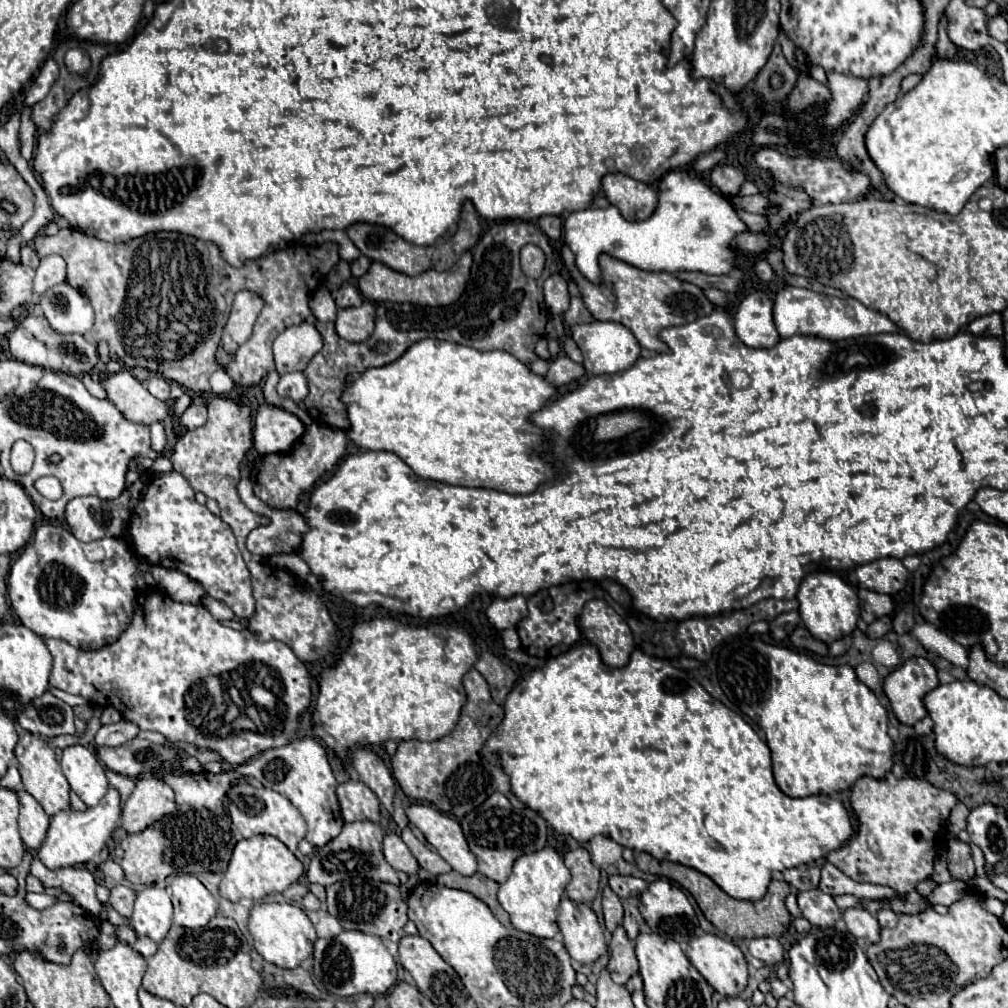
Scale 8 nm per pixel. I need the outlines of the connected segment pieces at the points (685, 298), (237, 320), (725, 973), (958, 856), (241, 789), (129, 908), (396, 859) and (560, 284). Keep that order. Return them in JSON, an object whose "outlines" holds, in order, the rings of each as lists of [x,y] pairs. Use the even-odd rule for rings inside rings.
{"outlines":[[[[601,253],[599,267],[601,267],[601,283],[587,281],[575,267],[575,261],[565,261],[565,267],[569,269],[575,285],[579,287],[581,299],[585,307],[591,311],[591,315],[599,321],[617,321],[625,325],[641,347],[665,353],[669,351],[663,341],[659,341],[659,331],[671,325],[683,325],[689,321],[695,321],[703,315],[709,315],[713,311],[713,303],[707,301],[703,291],[691,283],[679,281],[675,275],[665,271],[643,271],[639,267],[633,267],[621,259],[615,259],[611,255]]],[[[237,291],[233,305],[231,305],[229,321],[223,327],[221,345],[215,355],[215,359],[221,367],[229,365],[233,361],[233,353],[237,351],[237,347],[241,347],[241,343],[245,343],[249,339],[249,335],[253,333],[253,325],[257,321],[257,315],[261,313],[263,305],[265,303],[257,293]]],[[[705,933],[701,937],[695,937],[689,943],[687,957],[689,957],[691,965],[707,979],[707,983],[717,993],[721,993],[723,997],[737,997],[747,987],[749,976],[748,963],[745,957],[743,957],[741,949],[730,938],[711,935],[711,933]]],[[[951,839],[945,849],[945,859],[949,863],[951,875],[961,881],[969,881],[975,875],[975,863],[969,843],[961,839]]],[[[239,781],[229,793],[227,793],[227,803],[225,803],[231,819],[231,831],[239,832],[243,837],[253,837],[253,835],[273,835],[281,843],[287,845],[289,851],[297,851],[299,841],[305,839],[307,835],[307,823],[303,815],[285,799],[283,795],[271,791],[271,789],[255,789],[247,781]]],[[[117,885],[109,891],[109,899],[107,899],[107,905],[113,907],[119,915],[123,917],[131,917],[133,913],[133,903],[135,903],[135,891],[125,887],[125,885]]],[[[389,833],[383,839],[383,853],[387,857],[387,863],[395,869],[395,871],[403,871],[409,875],[409,881],[405,883],[407,889],[415,887],[419,883],[419,863],[413,857],[413,853],[409,851],[409,847],[401,841],[401,837]]],[[[551,275],[545,281],[545,305],[551,313],[565,313],[569,309],[567,281],[561,275]]]]}

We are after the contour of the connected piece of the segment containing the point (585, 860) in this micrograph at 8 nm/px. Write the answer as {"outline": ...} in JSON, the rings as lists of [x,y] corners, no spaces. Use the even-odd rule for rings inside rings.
{"outline":[[[585,847],[569,851],[565,855],[565,865],[571,871],[571,883],[565,895],[577,903],[593,903],[599,893],[599,869],[591,863]]]}

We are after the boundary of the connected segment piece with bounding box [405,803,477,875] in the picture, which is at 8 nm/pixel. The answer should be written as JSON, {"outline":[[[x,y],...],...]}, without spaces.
{"outline":[[[413,803],[405,809],[409,821],[419,827],[425,839],[435,847],[435,851],[461,875],[477,873],[477,857],[469,851],[467,839],[461,825],[455,819],[439,813],[431,805]]]}

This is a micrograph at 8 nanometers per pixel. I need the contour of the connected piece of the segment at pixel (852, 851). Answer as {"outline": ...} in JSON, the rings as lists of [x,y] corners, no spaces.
{"outline":[[[861,777],[853,785],[849,801],[857,815],[859,831],[827,855],[829,863],[853,881],[887,885],[897,893],[909,893],[933,875],[933,861],[945,841],[949,813],[957,803],[953,793],[921,779],[899,779],[891,785],[887,779]]]}

